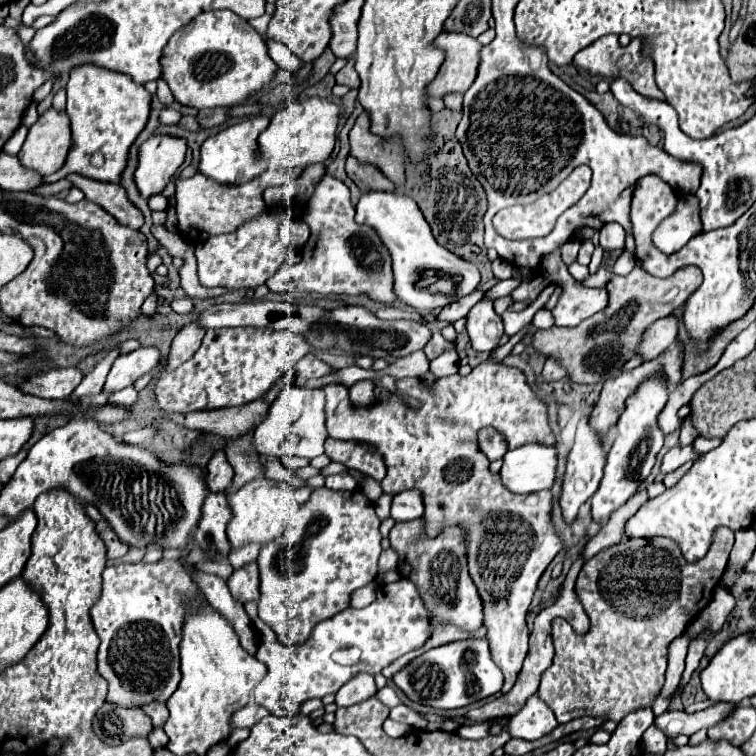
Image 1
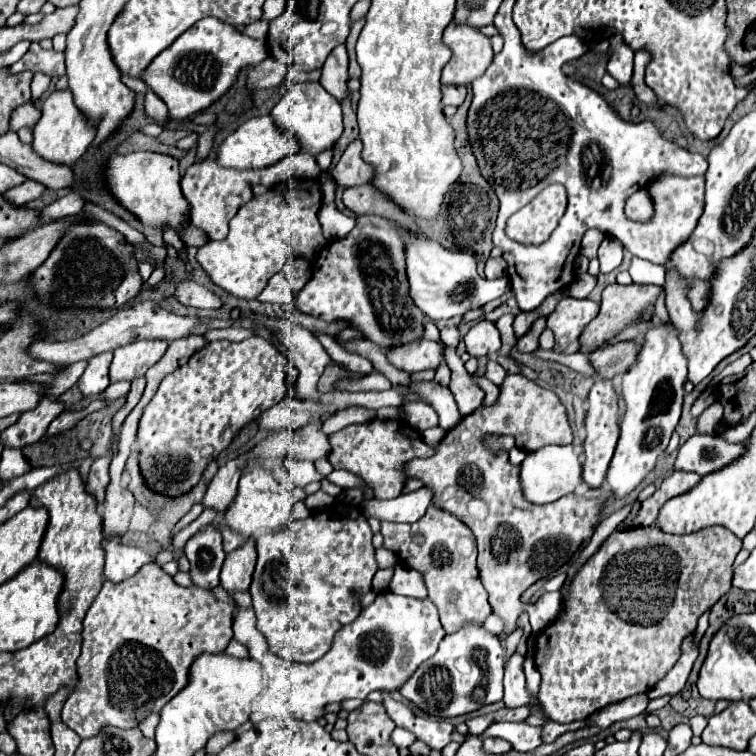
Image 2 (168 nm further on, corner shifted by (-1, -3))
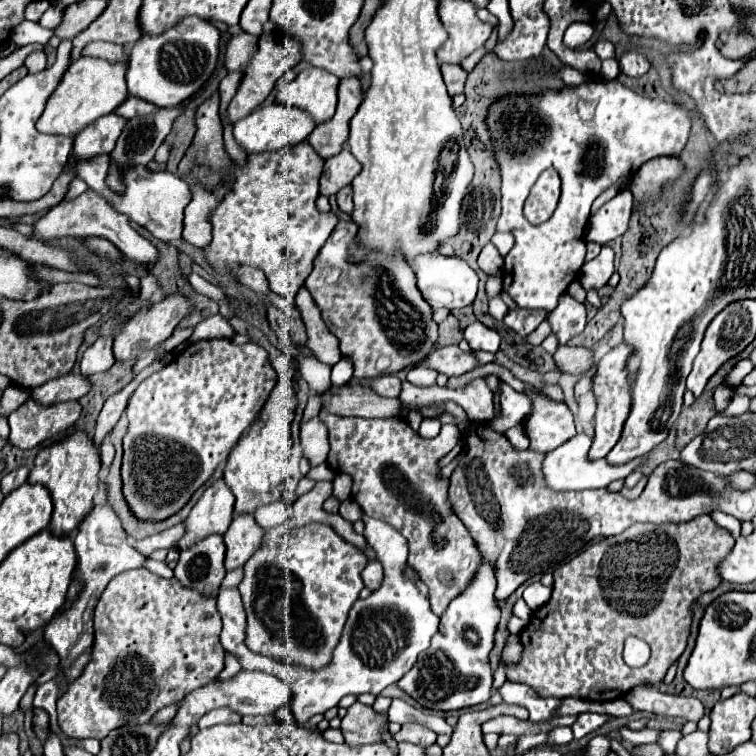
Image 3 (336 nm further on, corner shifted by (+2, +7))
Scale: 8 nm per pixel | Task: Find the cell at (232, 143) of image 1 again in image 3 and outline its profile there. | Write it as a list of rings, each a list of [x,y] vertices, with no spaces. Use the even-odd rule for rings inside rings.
[[[277,102],[277,104],[261,106],[255,112],[251,112],[247,118],[239,120],[233,128],[233,136],[245,152],[267,152],[267,150],[281,150],[281,148],[305,142],[315,126],[317,124],[309,116],[309,112]]]

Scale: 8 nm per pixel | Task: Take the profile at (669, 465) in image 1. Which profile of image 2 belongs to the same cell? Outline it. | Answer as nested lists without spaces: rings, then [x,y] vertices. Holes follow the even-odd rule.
[[[694,434],[678,448],[678,458],[674,462],[674,470],[696,472],[700,476],[710,474],[712,470],[720,470],[738,458],[744,450],[744,444],[728,444],[720,436],[700,436]]]

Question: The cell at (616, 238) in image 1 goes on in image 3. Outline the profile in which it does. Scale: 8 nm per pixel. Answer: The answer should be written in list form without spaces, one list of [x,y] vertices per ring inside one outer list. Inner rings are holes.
[[[603,246],[601,254],[597,258],[593,258],[591,262],[583,264],[583,268],[579,272],[579,282],[585,288],[585,292],[599,290],[609,282],[611,274],[615,272],[613,258],[615,258],[613,250],[609,246]]]

